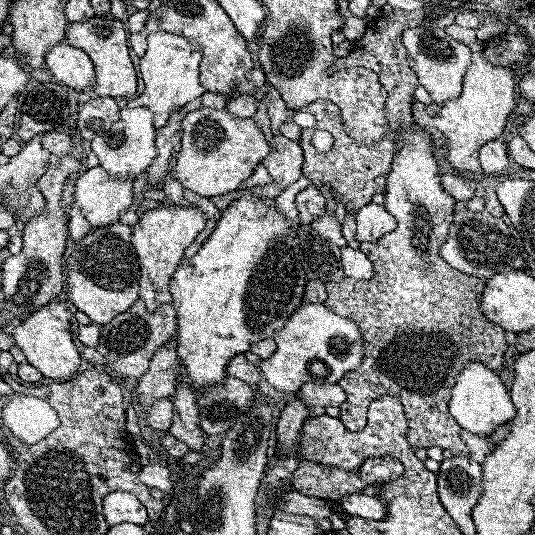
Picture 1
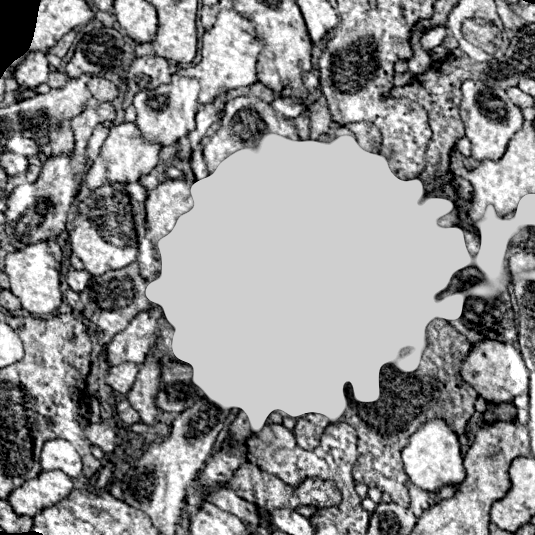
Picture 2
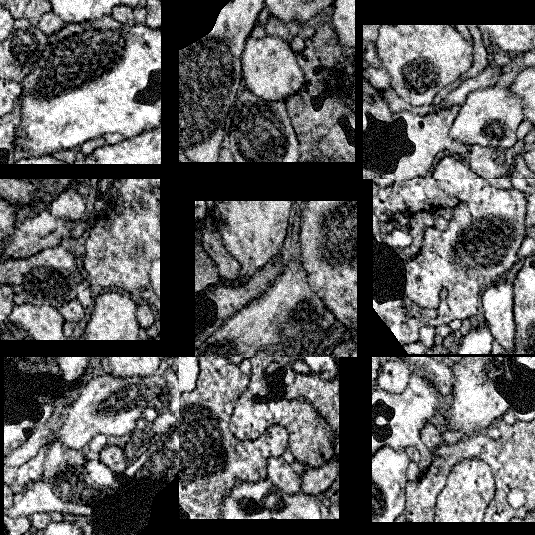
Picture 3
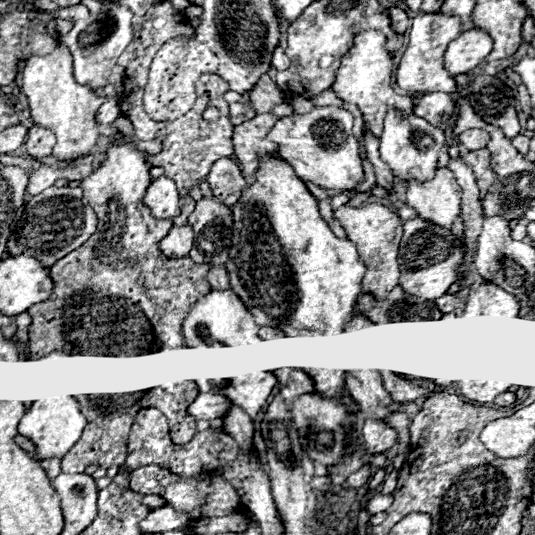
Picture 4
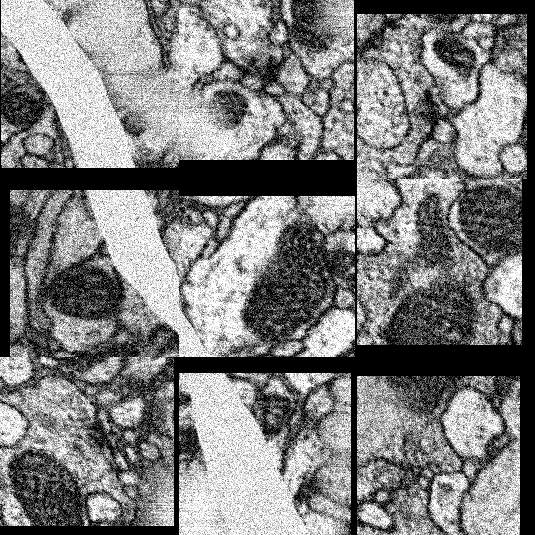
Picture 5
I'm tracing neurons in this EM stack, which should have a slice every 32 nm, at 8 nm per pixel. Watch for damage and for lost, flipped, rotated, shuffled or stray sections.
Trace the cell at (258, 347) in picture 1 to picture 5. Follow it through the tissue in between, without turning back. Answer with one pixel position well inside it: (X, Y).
(288, 349)

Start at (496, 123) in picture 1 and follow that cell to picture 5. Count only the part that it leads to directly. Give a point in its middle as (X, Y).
(484, 128)

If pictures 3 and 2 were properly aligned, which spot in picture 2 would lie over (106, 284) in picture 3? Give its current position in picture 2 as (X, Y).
(56, 316)

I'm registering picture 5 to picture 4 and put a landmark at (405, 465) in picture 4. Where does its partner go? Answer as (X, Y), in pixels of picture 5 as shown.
(105, 444)

